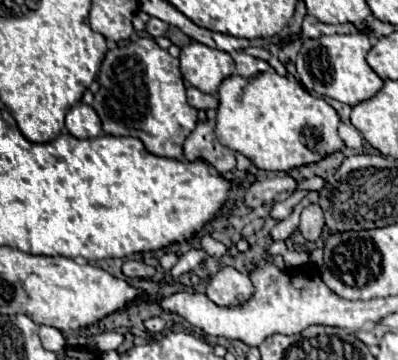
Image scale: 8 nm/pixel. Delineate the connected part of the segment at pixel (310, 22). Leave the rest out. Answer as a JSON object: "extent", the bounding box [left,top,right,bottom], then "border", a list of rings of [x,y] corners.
{"extent":[300,16,346,38],"border":[[[306,16],[304,18],[304,24],[302,24],[302,34],[300,36],[306,36],[306,38],[318,38],[322,34],[336,34],[336,32],[342,32],[346,30],[344,26],[330,26],[330,24],[322,24],[318,22],[314,16]]]}

